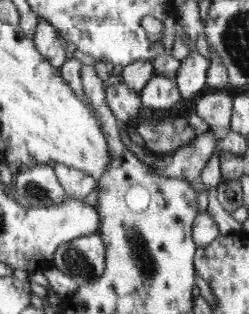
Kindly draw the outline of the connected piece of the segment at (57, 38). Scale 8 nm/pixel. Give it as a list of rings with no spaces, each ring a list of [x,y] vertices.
[[[38,16],[38,26],[34,34],[34,39],[39,51],[56,68],[60,69],[62,64],[68,60],[66,50],[62,46],[62,36],[59,30],[43,16]]]

